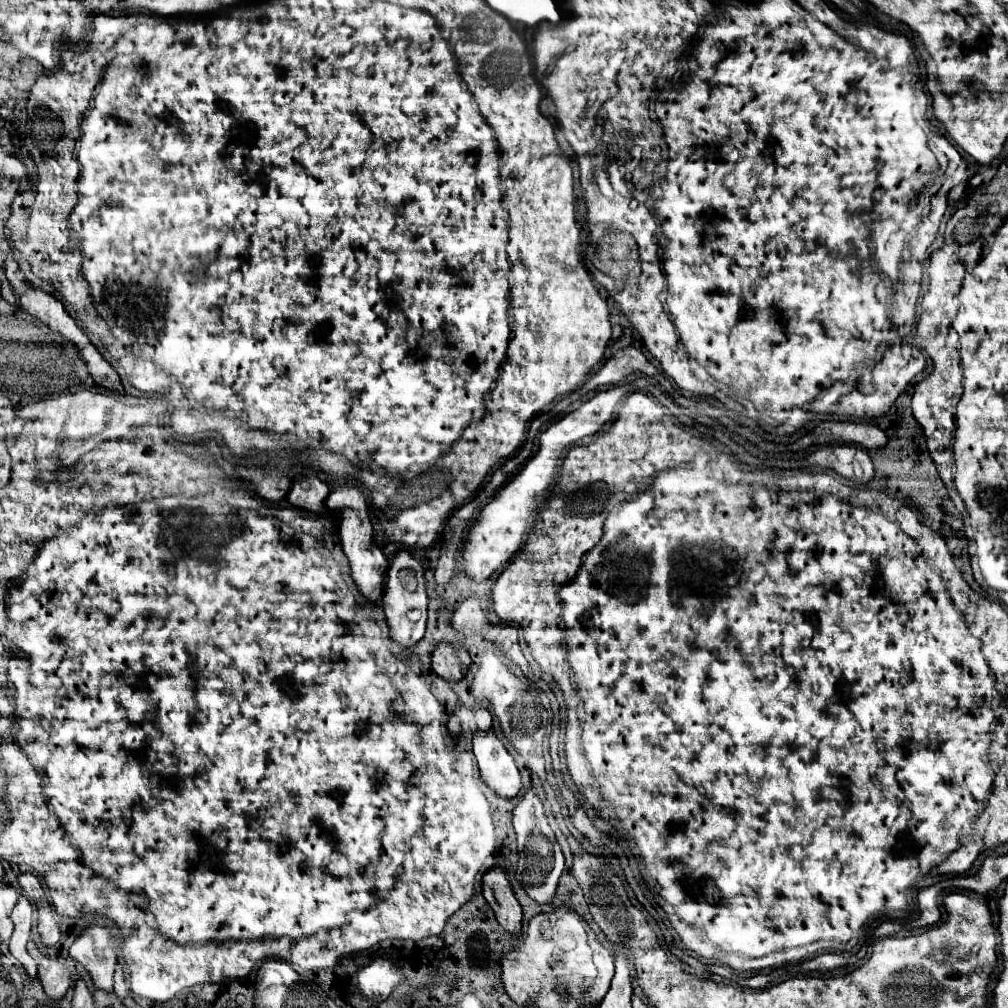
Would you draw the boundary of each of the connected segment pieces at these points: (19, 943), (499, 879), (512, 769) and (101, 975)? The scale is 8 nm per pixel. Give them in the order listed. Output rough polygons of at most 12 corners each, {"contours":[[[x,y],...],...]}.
{"contours":[[[25,895],[11,913],[15,923],[9,951],[35,979],[37,965],[25,947],[33,905]],[[503,869],[483,877],[483,895],[509,935],[521,935],[521,905]],[[489,731],[475,735],[483,783],[513,799],[521,775],[505,745]],[[93,919],[69,949],[93,987],[113,991],[111,929]]]}

